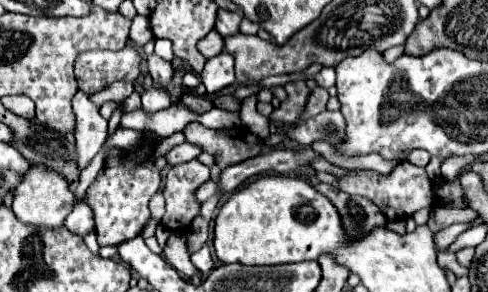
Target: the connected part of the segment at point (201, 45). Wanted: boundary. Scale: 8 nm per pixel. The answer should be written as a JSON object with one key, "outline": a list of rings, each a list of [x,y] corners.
{"outline":[[[212,30],[210,34],[206,34],[200,42],[198,42],[198,52],[204,56],[204,58],[214,58],[216,54],[220,54],[224,50],[224,40],[222,36]]]}

